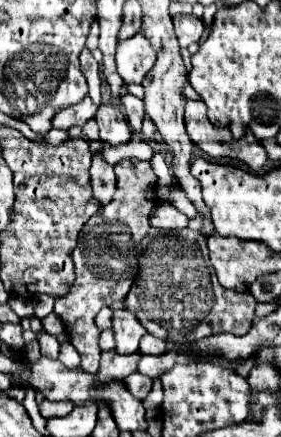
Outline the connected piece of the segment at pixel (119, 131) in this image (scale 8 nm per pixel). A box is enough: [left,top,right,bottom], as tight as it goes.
[95,115,131,145]

